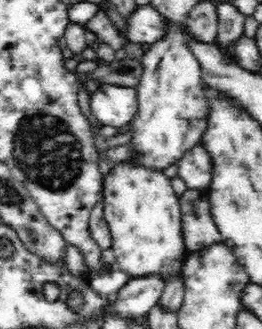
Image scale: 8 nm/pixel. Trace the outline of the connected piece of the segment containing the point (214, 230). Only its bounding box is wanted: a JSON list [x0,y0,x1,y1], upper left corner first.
[179,187,222,251]

